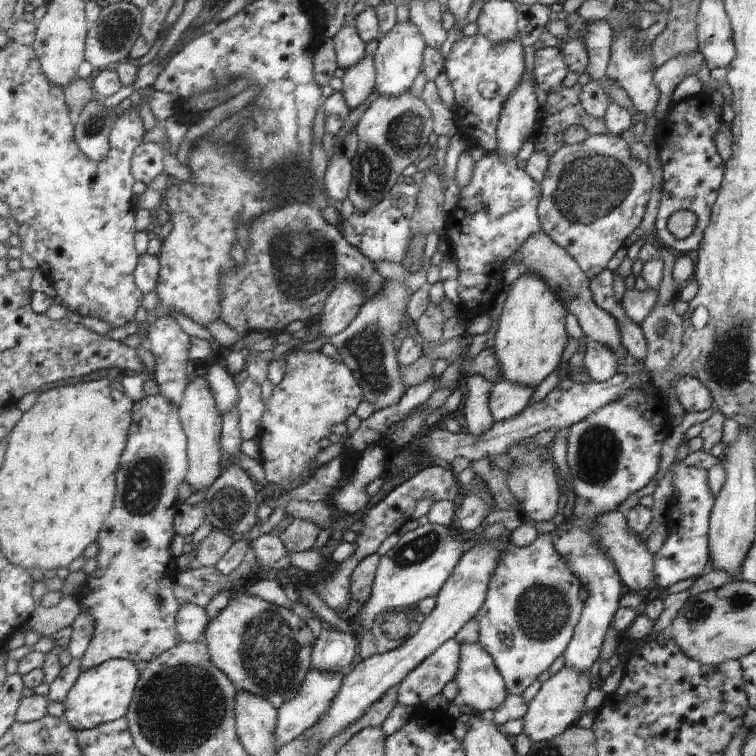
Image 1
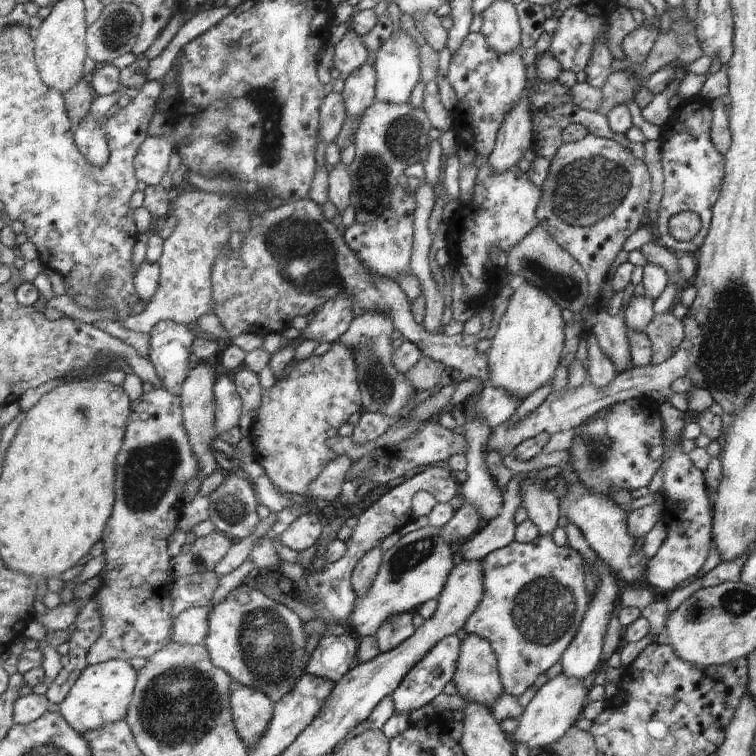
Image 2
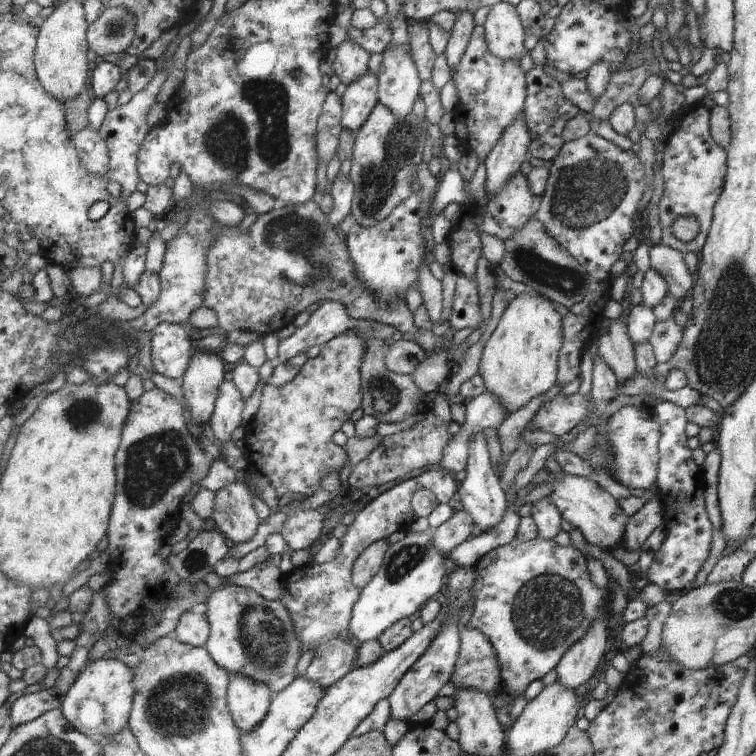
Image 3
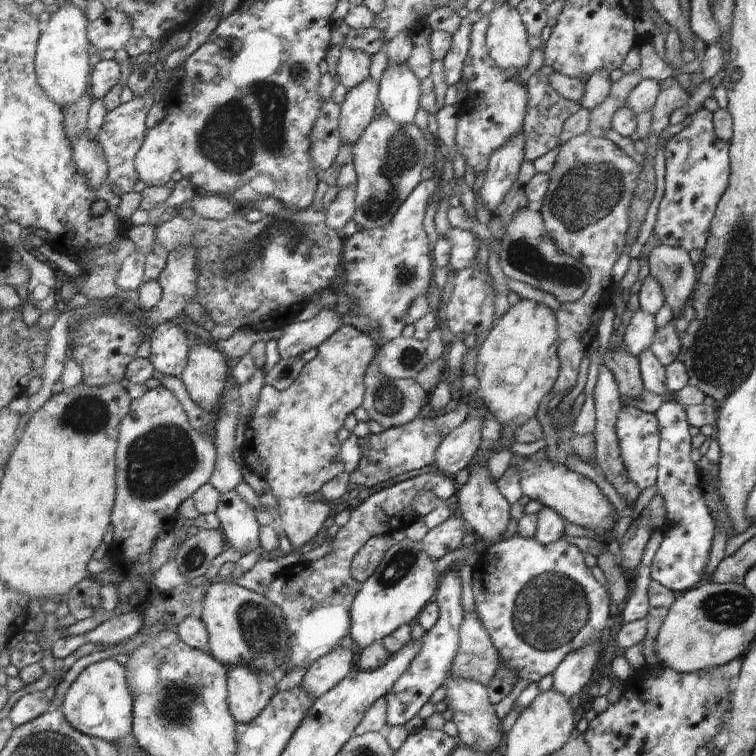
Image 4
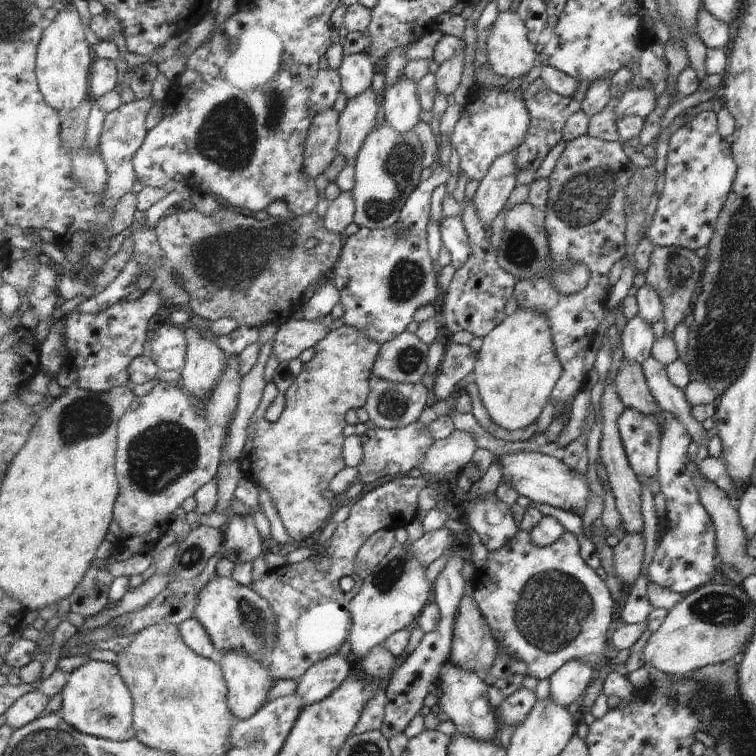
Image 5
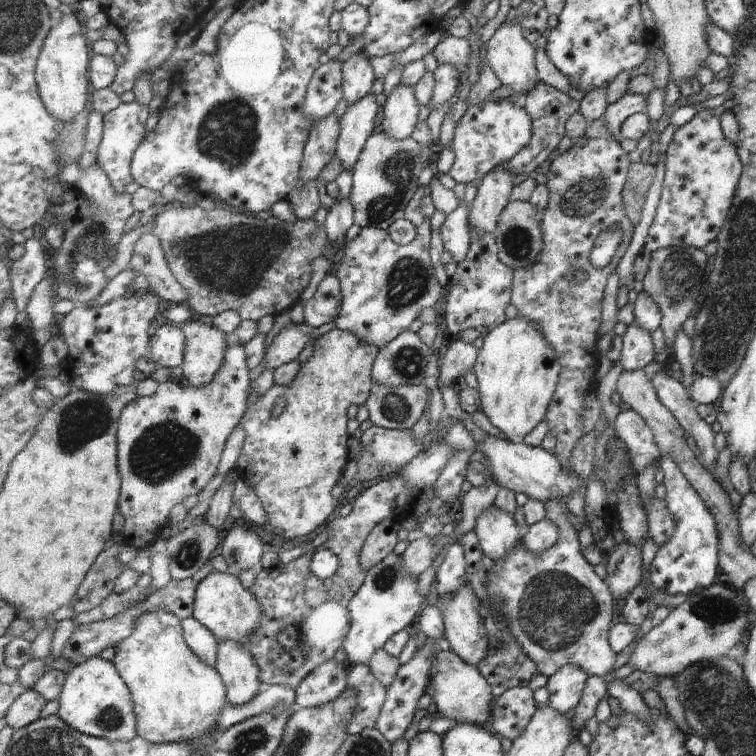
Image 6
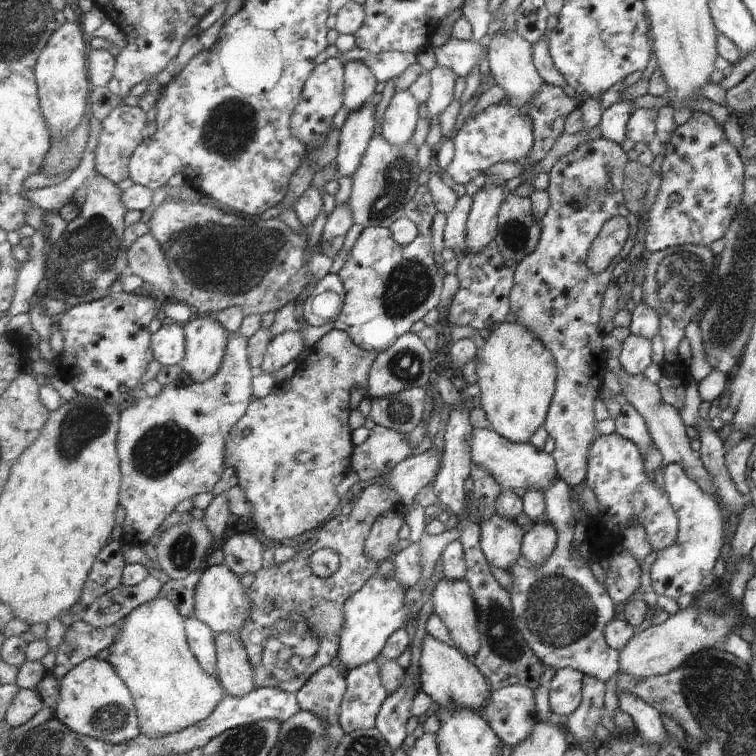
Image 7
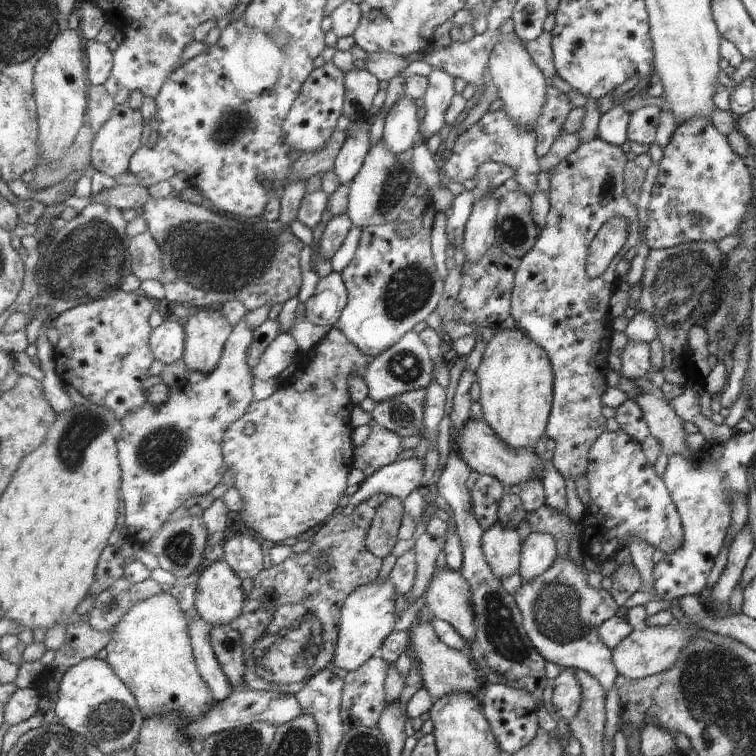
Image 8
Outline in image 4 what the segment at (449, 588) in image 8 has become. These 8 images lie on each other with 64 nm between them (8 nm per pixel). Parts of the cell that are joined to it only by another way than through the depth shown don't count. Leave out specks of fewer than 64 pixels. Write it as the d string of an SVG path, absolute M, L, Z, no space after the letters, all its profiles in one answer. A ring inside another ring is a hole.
M474 610L465 616L461 625L460 647L451 667L451 676L473 679L488 687L502 665L490 632Z

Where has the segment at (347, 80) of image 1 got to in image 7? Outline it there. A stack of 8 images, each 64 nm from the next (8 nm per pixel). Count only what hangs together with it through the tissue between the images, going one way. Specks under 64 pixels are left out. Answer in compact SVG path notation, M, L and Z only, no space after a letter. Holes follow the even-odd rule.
M365 103L364 107L349 112L340 128L340 143L336 162L339 177L353 177L362 164L370 140L375 135L377 121L375 121L376 104Z

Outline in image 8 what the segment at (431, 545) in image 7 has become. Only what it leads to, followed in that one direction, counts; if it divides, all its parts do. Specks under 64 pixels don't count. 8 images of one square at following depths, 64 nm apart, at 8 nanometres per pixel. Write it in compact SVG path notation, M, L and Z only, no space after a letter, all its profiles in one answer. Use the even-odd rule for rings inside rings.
M425 530L417 539L413 548L416 550L416 559L418 560L418 576L409 598L407 598L410 601L409 604L419 600L423 594L428 592L430 582L434 577L433 572L435 572L437 558L439 558L441 550L444 550L447 537L445 535L435 538Z

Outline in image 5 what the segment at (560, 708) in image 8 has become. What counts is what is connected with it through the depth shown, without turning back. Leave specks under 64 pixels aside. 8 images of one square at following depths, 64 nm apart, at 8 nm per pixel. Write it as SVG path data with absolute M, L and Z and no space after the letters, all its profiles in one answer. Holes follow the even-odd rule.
M573 659L560 666L550 676L550 692L561 706L571 706L595 678L595 670L589 661Z

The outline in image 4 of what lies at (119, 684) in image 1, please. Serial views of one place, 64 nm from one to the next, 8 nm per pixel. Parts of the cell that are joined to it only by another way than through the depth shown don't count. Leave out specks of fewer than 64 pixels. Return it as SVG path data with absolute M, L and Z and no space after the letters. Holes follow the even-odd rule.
M113 659L87 666L71 683L59 708L67 720L86 735L110 742L130 736L134 730L134 695L127 680L127 667Z

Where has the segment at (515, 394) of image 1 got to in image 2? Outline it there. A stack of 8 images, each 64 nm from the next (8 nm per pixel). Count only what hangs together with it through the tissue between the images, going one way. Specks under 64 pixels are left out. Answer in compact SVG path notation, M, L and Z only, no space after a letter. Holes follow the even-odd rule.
M492 382L484 386L481 396L476 411L492 428L500 427L511 420L522 403L521 397L503 387L496 387Z

